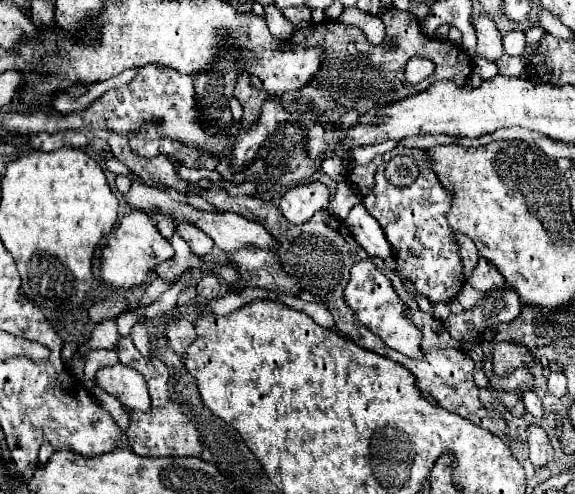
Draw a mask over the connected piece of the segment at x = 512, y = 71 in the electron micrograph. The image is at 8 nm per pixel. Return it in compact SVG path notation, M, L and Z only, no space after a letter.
M504 53L502 58L497 61L497 67L499 74L519 77L520 74L525 71L526 65L522 61L521 57L512 57Z

